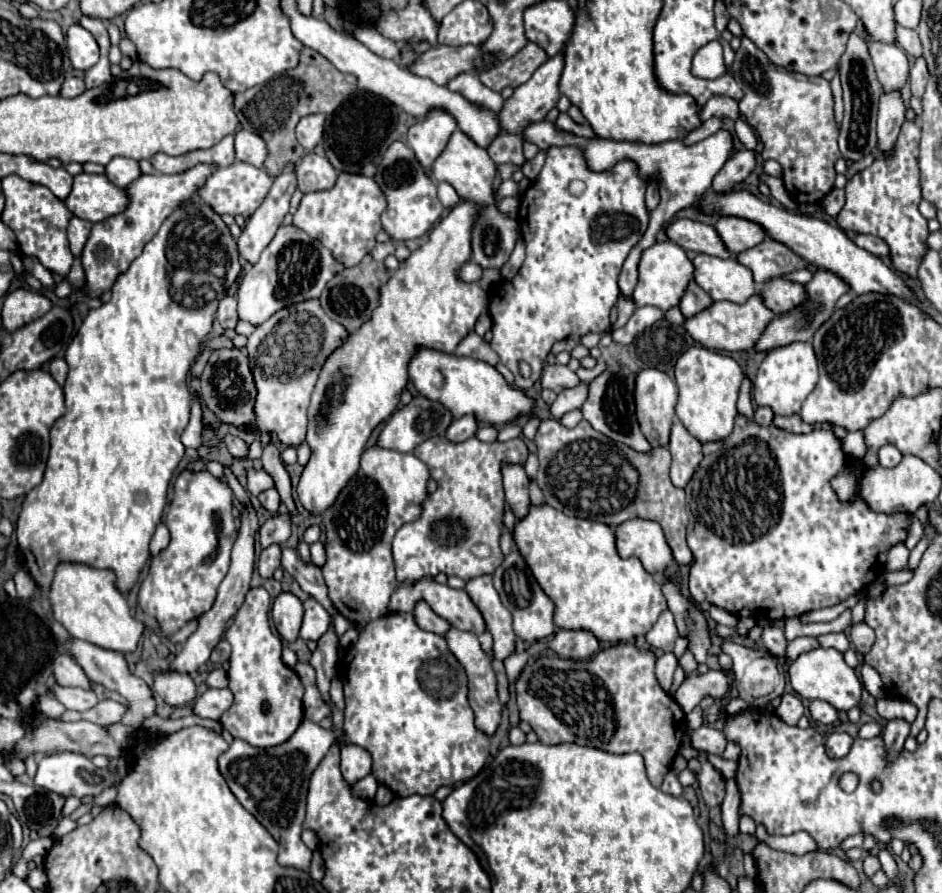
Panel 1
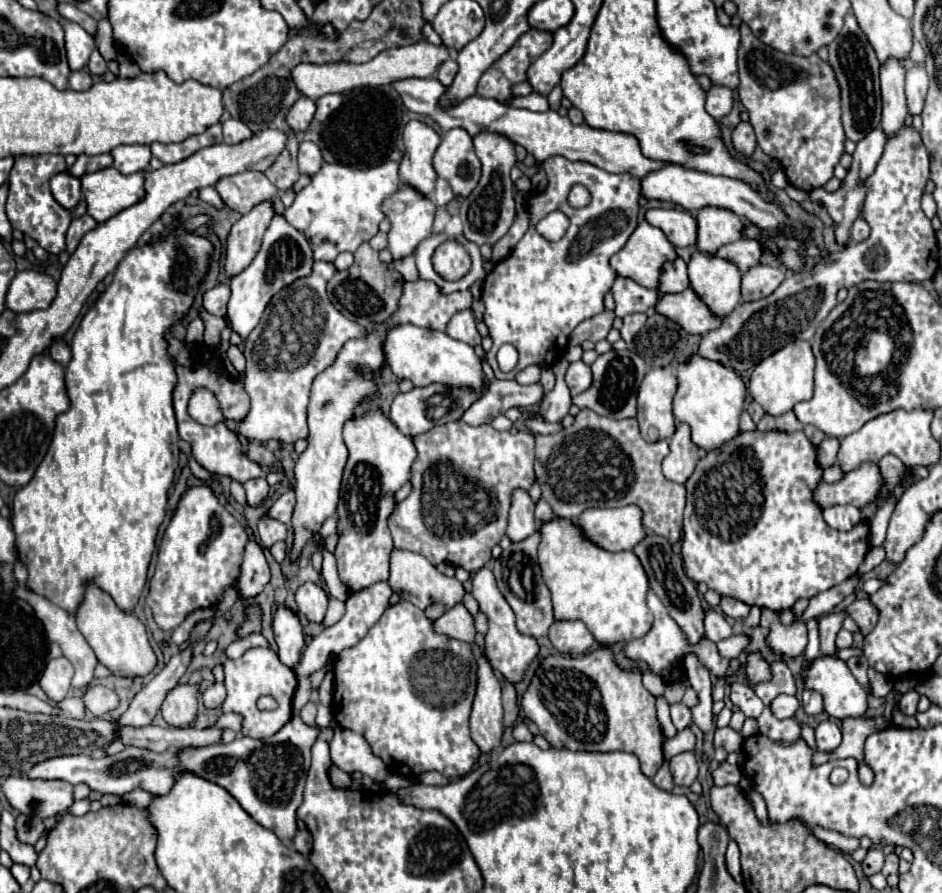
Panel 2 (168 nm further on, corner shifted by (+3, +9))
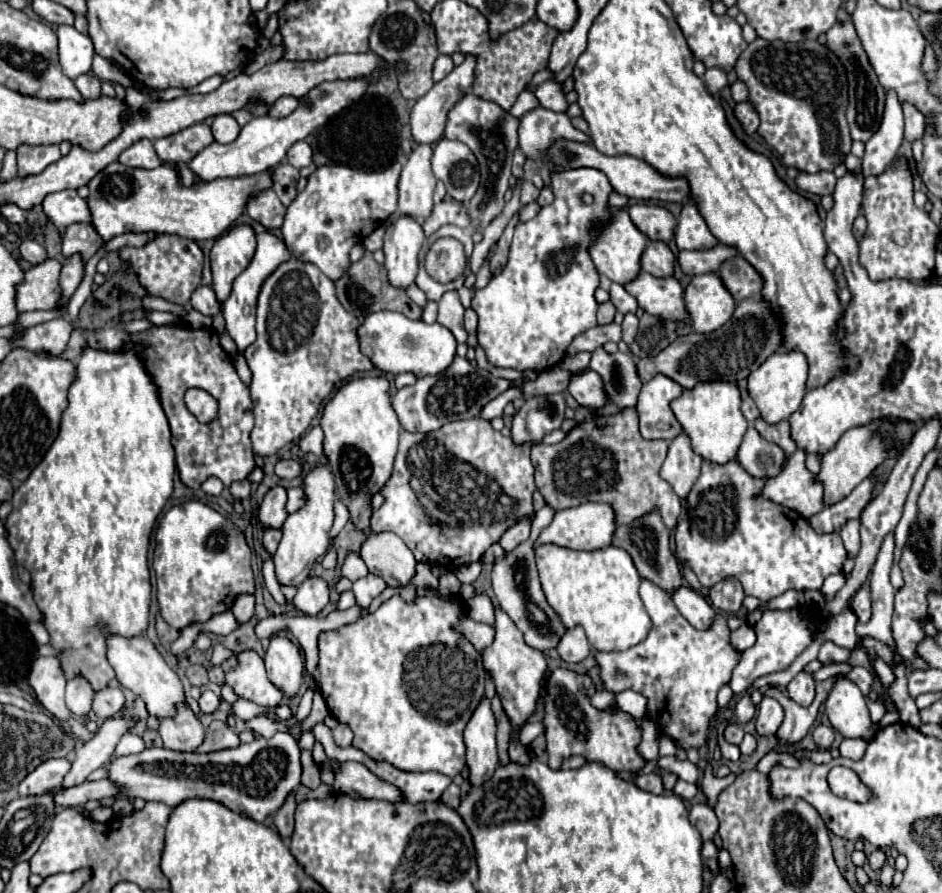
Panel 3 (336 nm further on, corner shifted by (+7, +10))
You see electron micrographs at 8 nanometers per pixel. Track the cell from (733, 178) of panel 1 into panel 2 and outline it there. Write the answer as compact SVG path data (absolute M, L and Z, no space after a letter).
M739 122L733 130L733 146L745 154L745 156L751 156L757 142L755 142L755 132L753 132L753 126L751 122Z

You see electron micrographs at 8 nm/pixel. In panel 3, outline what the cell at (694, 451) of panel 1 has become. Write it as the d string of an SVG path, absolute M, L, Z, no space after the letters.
M681 433L669 443L669 453L659 473L673 487L673 491L683 499L691 491L699 475L701 461L703 459L691 449L689 435Z

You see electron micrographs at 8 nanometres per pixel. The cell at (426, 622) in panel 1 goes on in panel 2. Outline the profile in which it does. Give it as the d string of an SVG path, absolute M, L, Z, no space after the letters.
M461 604L453 606L451 610L447 610L439 620L433 622L433 626L435 626L437 634L445 634L449 638L463 640L463 642L469 642L469 644L473 644L475 634L477 634L473 616Z

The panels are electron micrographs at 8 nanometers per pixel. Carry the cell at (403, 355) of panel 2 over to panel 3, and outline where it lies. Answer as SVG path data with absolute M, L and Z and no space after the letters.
M381 311L377 315L365 317L365 321L359 327L359 339L361 351L369 355L373 365L383 373L393 375L399 373L413 373L415 377L439 375L453 363L457 355L457 341L453 339L453 333L447 327L441 327L439 323L427 325L421 321L411 321L395 311Z

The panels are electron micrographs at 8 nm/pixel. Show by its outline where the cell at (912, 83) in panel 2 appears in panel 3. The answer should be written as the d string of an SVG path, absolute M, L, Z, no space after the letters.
M903 101L903 113L905 113L905 139L915 141L917 137L923 137L925 133L923 113L913 103L907 101Z

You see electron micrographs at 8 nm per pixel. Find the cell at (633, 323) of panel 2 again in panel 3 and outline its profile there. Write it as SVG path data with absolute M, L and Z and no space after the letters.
M627 313L621 327L623 327L623 341L625 341L627 345L631 345L631 341L633 341L635 335L637 335L637 317L635 317L633 313Z

